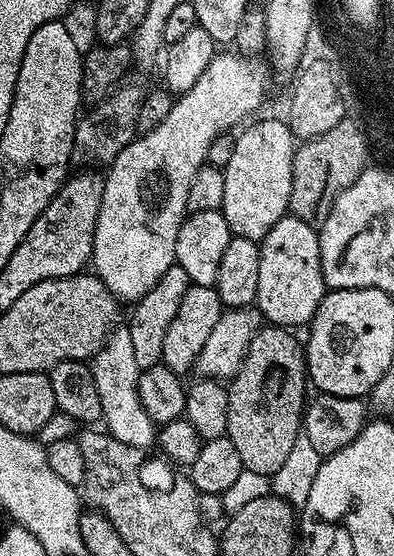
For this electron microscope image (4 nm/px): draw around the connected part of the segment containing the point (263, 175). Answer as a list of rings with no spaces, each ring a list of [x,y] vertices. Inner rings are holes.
[[[269,117],[266,121],[256,121],[246,124],[236,134],[235,152],[231,155],[231,163],[227,163],[224,169],[223,203],[220,210],[227,219],[227,227],[232,236],[260,243],[267,235],[267,231],[271,231],[271,227],[275,227],[275,223],[279,223],[279,219],[283,219],[289,213],[293,164],[299,142],[289,129],[288,120],[276,121],[275,118]]]

